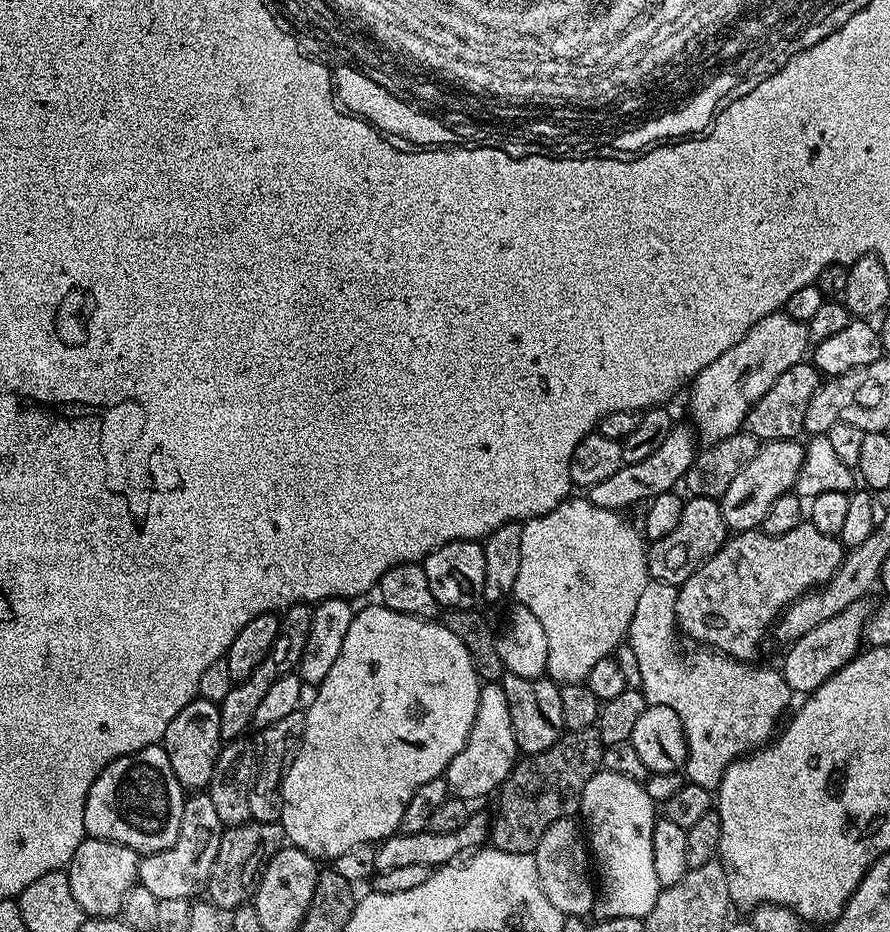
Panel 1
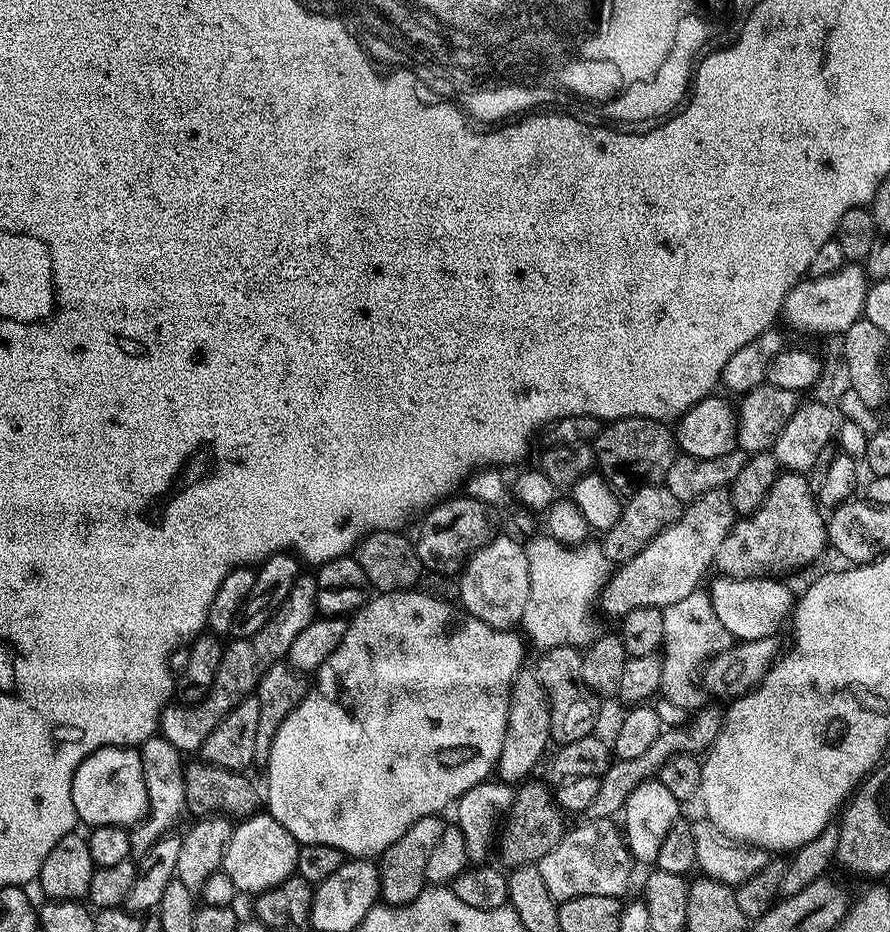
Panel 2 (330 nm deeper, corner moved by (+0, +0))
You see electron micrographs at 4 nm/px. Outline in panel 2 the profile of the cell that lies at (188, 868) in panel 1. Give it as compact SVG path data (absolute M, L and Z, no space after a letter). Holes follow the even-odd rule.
M159 734L152 736L149 740L139 745L138 751L144 766L144 777L146 778L146 792L148 794L148 813L139 824L129 831L130 850L132 856L139 858L144 856L162 839L163 836L175 833L176 823L186 816L184 803L186 802L186 782L184 781L184 769L186 767L185 757L166 742L166 738Z

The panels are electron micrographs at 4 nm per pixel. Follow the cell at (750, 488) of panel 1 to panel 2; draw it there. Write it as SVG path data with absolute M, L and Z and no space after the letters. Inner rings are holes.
M728 488L710 490L706 494L702 494L698 497L697 500L693 500L691 504L685 507L684 513L678 518L678 522L674 522L670 526L666 526L666 530L659 532L657 536L653 538L653 540L649 542L644 549L641 550L641 552L634 554L634 558L630 558L625 562L625 564L619 565L619 567L615 569L614 580L616 576L616 616L620 618L626 616L636 607L652 607L662 610L665 606L669 606L672 603L678 602L678 600L682 600L682 598L686 597L688 593L697 591L697 589L701 587L700 579L707 574L708 568L710 572L710 569L713 565L715 565L716 551L718 550L718 546L722 546L722 538L726 538L726 534L730 534L732 532L732 526L736 523L737 519L737 512L734 505L732 505L732 494Z

